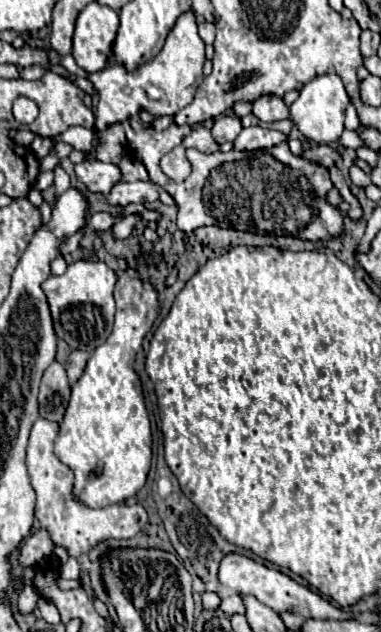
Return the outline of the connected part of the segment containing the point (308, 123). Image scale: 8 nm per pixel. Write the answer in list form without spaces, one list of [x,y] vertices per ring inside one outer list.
[[[336,74],[318,76],[300,90],[298,100],[290,106],[290,120],[308,140],[316,144],[336,142],[340,134],[344,132],[344,112],[346,112],[348,102],[350,98],[346,94],[346,88]]]

